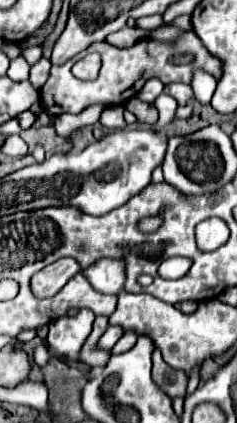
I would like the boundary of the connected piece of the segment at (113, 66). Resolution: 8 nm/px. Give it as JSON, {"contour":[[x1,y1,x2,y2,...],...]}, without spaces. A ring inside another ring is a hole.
{"contour":[[186,32,186,36,182,40,178,40,176,44,162,44,158,40,152,40,152,38,146,38,142,42,138,42,136,46,132,48,114,48,106,42,96,42,92,44,90,48,86,48,84,52,80,52,78,56,74,56,72,60,68,60,66,64,62,66,52,66,50,70,50,78,48,82,44,84,44,88,40,90,42,94,42,102,46,104,46,94,48,98,52,98,52,102,56,106,60,106,62,112,68,112,68,114,78,114,82,110,86,110,90,104,102,104,102,106,118,106,122,104,122,92,132,88,140,78,148,80,152,76,160,78,164,84,170,84,170,82,184,82,184,84,190,84,190,78,192,78,192,70,194,68,204,68,206,72,210,72,214,78,220,76,220,60,216,60,214,56,208,56,206,48,200,44,200,39,194,32],[90,52,98,52,102,56,102,68,100,68,100,74,96,80,90,80,90,82,84,82,84,80,78,80,72,76,70,68,76,60,84,58,86,54],[174,54,190,54,192,56,192,62,186,62,186,64,176,64,172,58]]}

